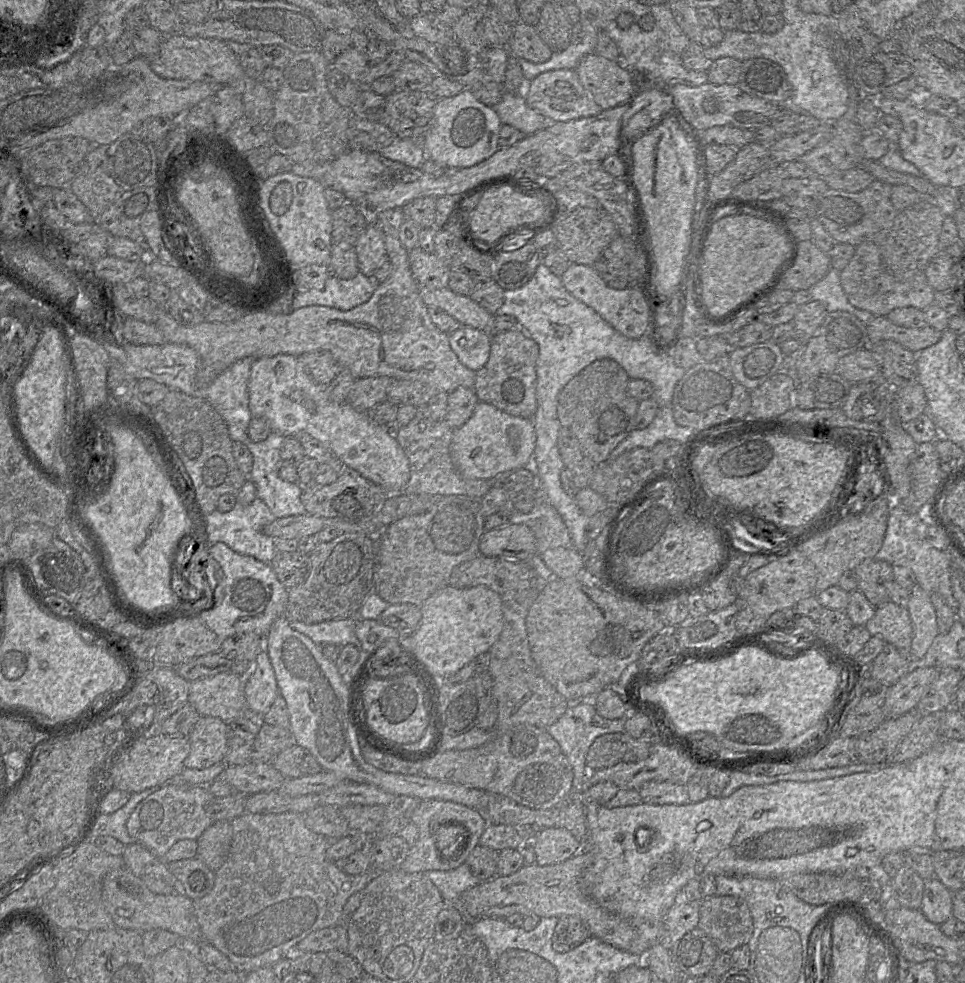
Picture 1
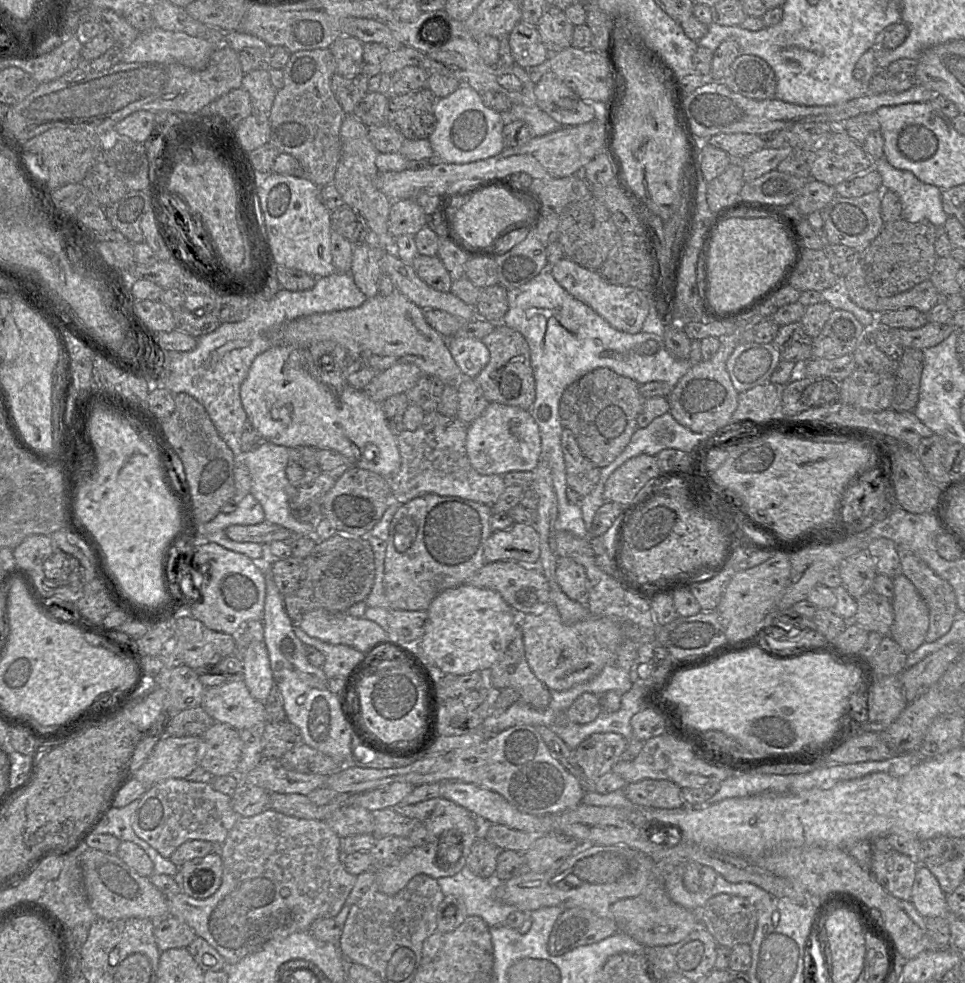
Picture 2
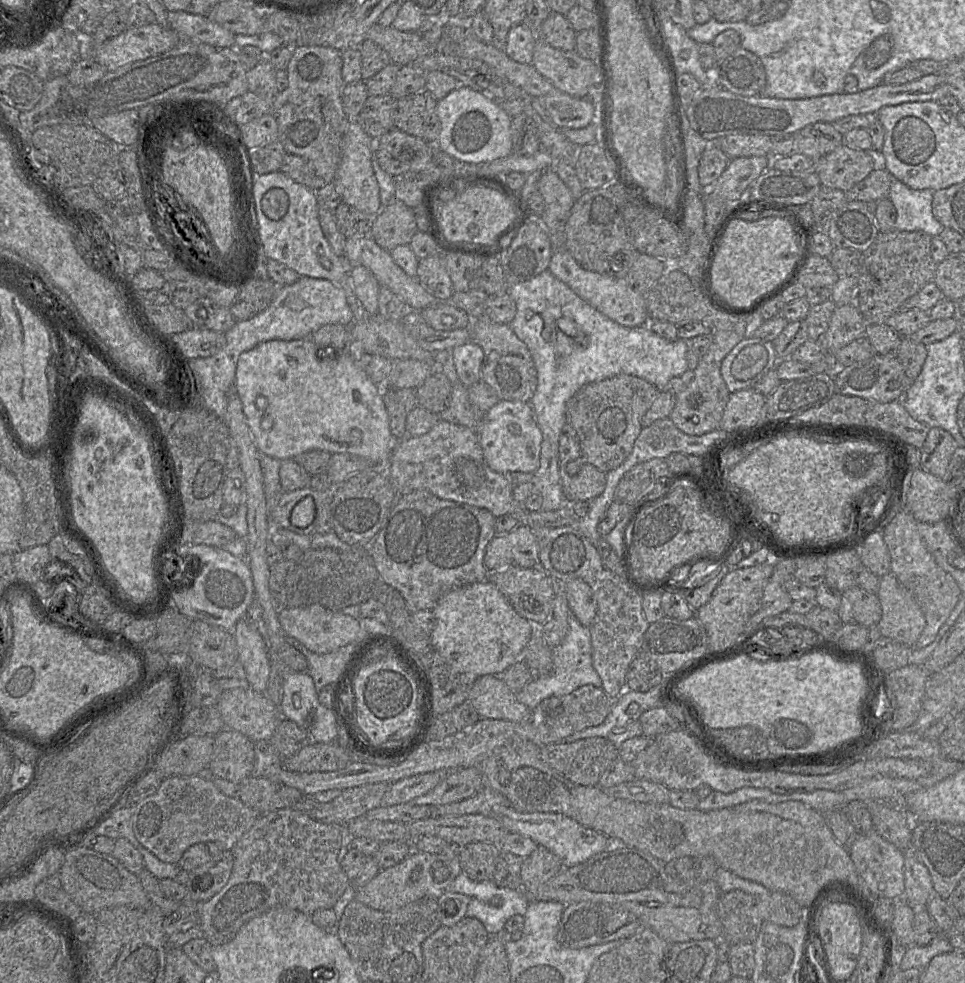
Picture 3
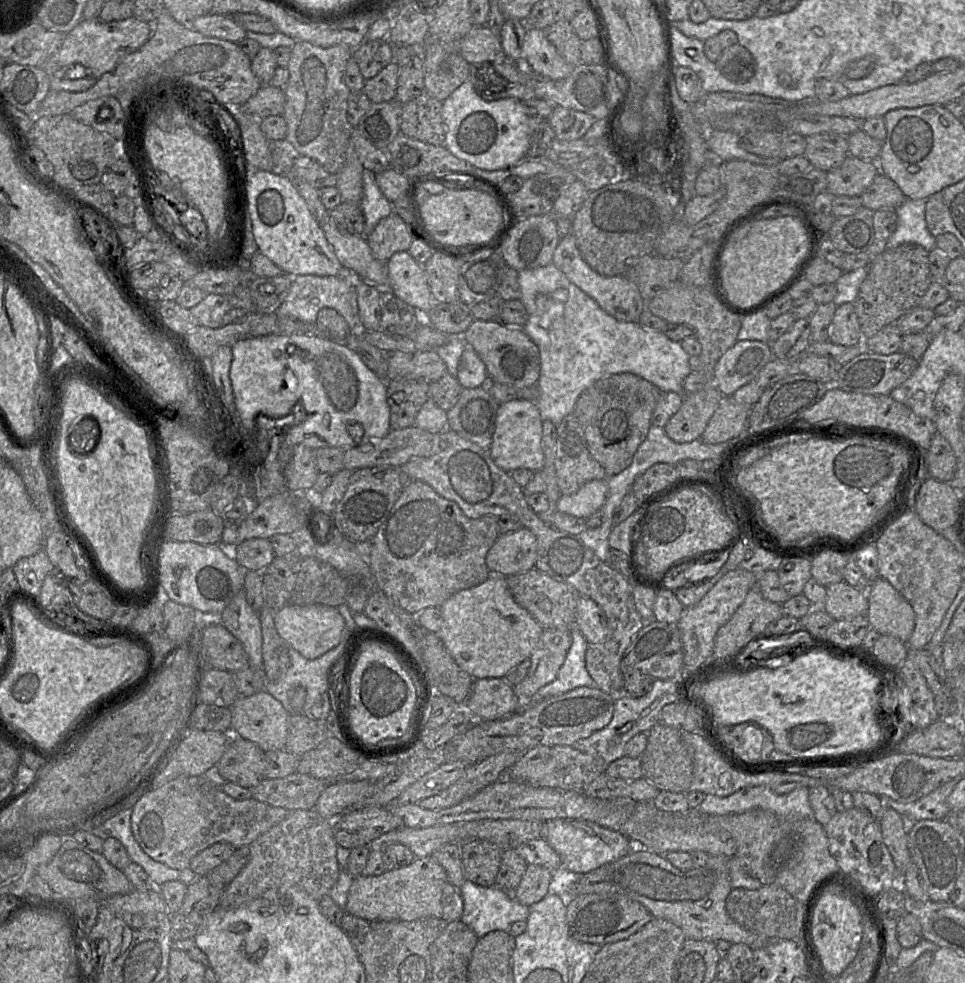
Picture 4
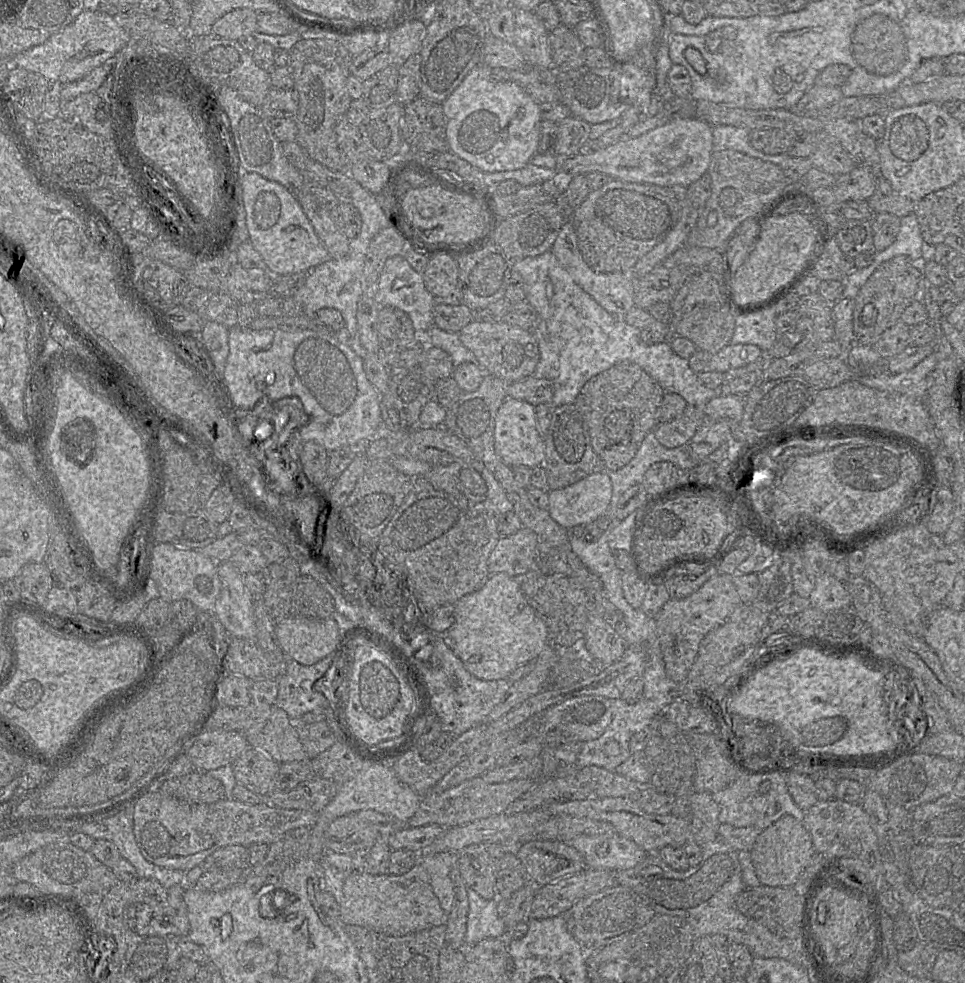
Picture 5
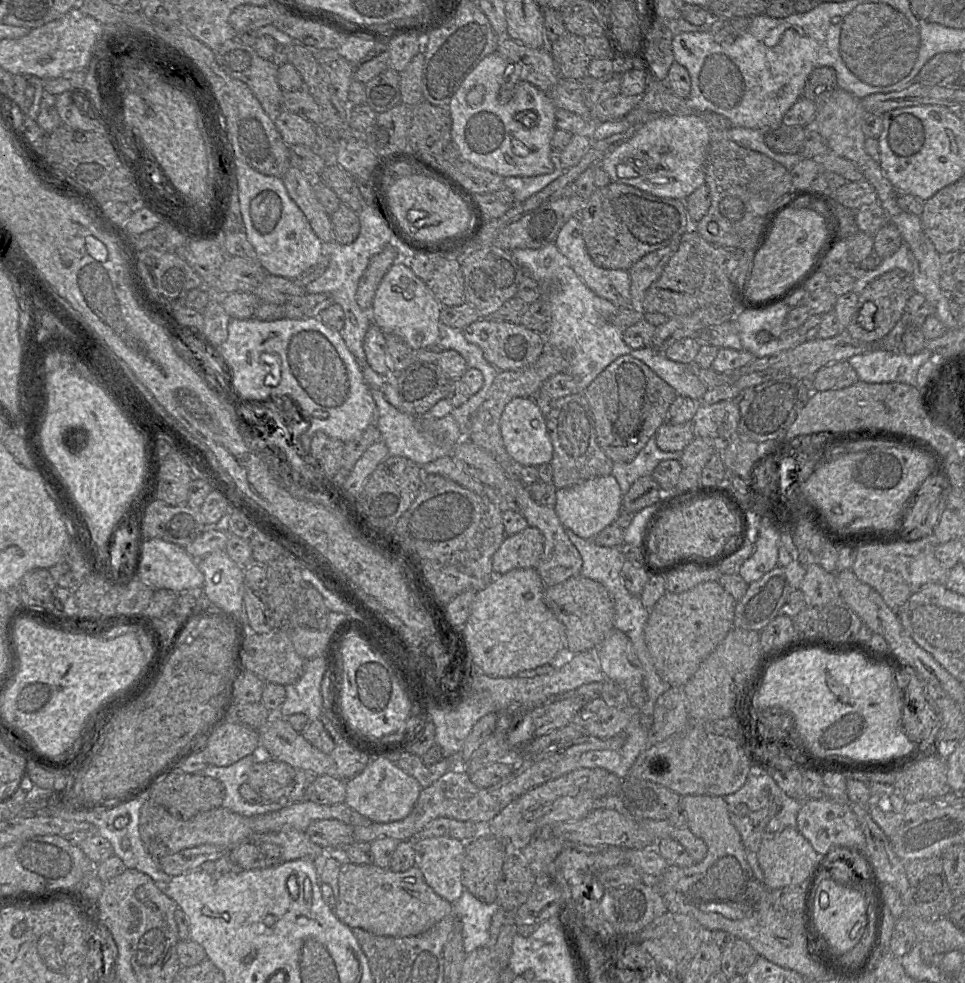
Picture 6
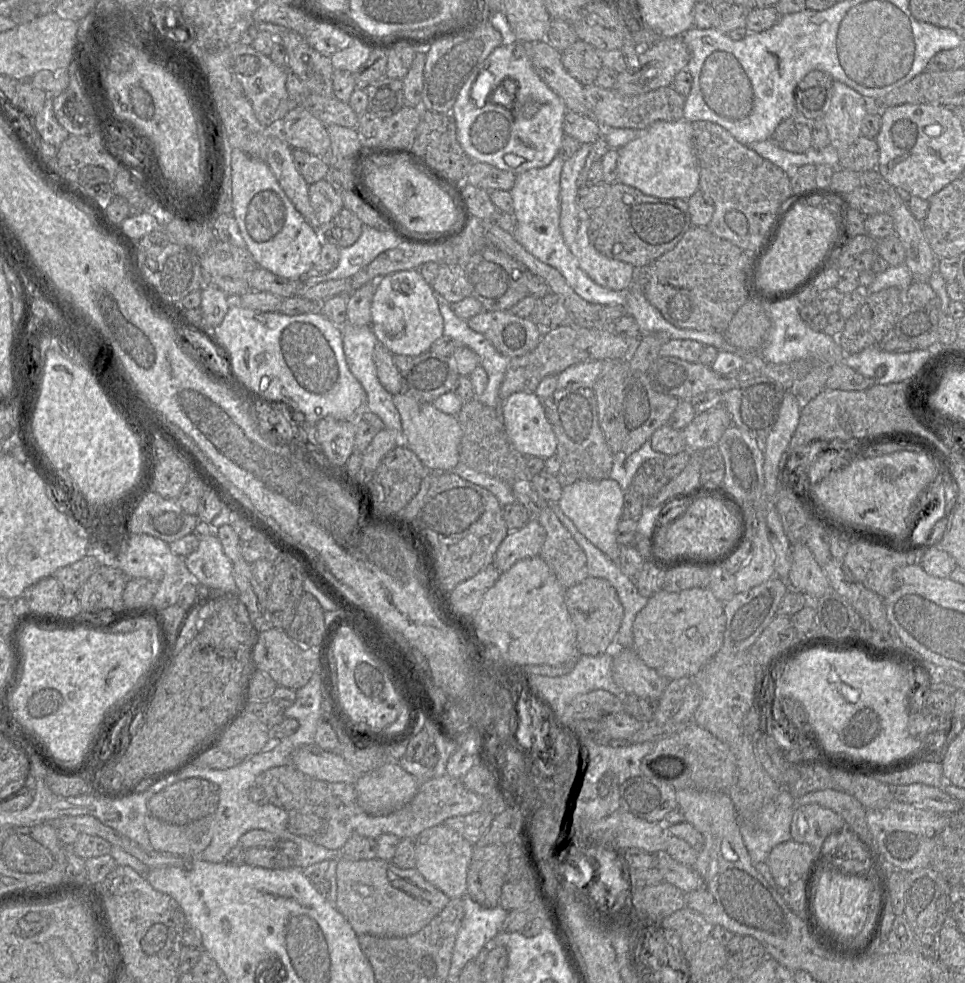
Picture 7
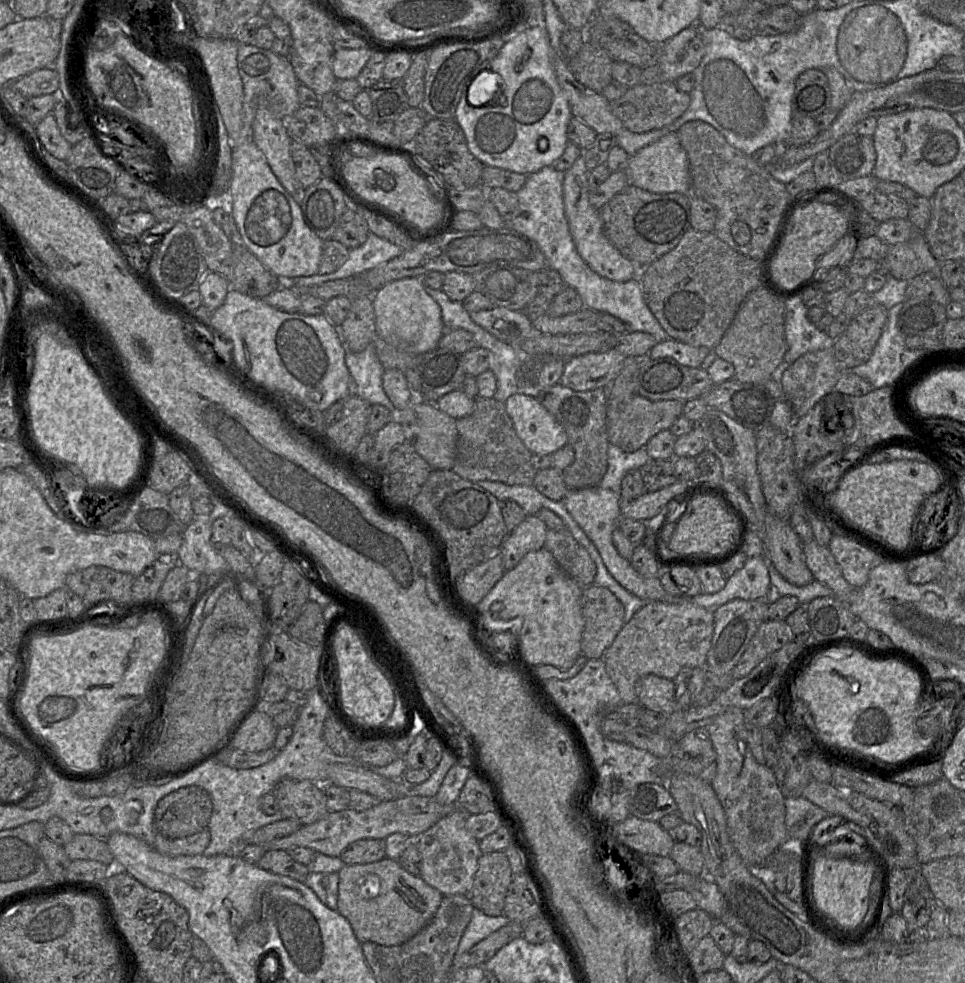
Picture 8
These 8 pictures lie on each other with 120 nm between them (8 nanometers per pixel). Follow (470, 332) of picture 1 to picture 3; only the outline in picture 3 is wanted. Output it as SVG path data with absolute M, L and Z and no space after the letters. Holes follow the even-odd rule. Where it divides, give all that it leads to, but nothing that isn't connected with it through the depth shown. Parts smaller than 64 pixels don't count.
M473 341L452 348L452 355L458 380L465 387L470 387L482 380L484 352Z

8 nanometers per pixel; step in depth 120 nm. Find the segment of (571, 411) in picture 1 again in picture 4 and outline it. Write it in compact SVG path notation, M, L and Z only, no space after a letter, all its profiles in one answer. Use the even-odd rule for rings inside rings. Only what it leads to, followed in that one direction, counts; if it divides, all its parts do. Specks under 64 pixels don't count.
M624 372L596 381L577 399L573 414L583 428L591 457L605 469L607 476L616 475L631 464L638 447L648 435L651 417L658 403L659 395L658 388L647 380L635 374Z

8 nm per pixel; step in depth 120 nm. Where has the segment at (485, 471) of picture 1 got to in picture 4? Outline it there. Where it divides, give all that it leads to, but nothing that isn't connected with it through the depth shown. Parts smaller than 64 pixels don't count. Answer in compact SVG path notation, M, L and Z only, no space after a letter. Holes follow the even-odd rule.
M515 399L500 404L497 411L496 427L489 449L494 463L506 472L524 468L532 472L541 471L544 466L542 449L542 419L535 402Z

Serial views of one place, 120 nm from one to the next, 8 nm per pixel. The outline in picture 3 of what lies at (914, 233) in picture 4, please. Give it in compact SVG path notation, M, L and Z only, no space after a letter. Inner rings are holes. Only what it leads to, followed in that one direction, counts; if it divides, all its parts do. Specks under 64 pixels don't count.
M891 177L888 198L896 209L895 230L922 231L931 237L939 237L943 226L932 213L934 191L915 190Z

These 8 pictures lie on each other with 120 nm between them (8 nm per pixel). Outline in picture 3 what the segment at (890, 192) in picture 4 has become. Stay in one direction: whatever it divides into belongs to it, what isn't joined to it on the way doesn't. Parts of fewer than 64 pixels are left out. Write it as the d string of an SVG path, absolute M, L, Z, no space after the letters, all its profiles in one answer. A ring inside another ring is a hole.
M879 165L865 179L845 192L847 201L874 201L888 198L891 187L891 176Z

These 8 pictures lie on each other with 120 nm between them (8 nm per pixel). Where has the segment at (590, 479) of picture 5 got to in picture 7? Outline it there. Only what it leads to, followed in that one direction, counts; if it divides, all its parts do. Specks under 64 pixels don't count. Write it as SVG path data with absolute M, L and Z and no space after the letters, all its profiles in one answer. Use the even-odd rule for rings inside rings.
M607 478L598 481L577 481L563 487L562 497L558 504L563 513L572 520L579 532L609 559L619 565L620 545L616 540L616 530L622 518L623 502L624 491L618 482Z

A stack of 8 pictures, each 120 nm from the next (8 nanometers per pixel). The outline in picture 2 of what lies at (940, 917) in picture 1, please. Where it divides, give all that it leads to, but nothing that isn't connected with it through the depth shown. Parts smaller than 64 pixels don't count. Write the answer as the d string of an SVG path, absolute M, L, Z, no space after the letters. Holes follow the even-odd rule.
M923 864L917 867L910 901L924 918L947 915L947 895L937 878Z

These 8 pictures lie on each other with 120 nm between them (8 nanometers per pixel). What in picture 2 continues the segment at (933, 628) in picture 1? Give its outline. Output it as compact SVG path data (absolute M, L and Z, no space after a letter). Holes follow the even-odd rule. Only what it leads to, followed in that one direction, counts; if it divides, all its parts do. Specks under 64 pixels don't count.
M903 574L893 578L894 595L891 599L894 622L889 636L896 641L899 646L911 653L925 642L925 637L929 629L929 609L922 596L919 594L913 583Z

